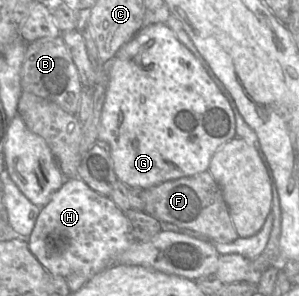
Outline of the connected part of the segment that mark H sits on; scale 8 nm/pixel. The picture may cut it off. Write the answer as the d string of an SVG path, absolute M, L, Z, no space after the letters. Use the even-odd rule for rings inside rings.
M79 177L65 179L50 201L42 207L33 231L27 238L30 251L51 275L67 277L70 274L82 274L88 280L117 264L117 256L134 242L131 225L125 213L109 196L97 193Z

